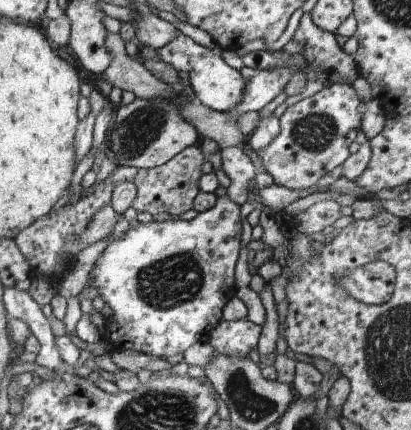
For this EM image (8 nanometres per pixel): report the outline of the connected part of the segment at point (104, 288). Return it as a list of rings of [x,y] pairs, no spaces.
[[[224,187],[218,188],[217,200],[214,206],[205,212],[198,213],[198,216],[193,220],[168,220],[165,222],[152,221],[148,224],[141,224],[137,228],[130,228],[127,234],[121,240],[116,240],[108,244],[106,250],[102,252],[100,258],[95,263],[93,270],[90,272],[90,277],[94,278],[92,282],[93,294],[99,294],[104,300],[105,304],[112,309],[112,316],[106,319],[104,334],[102,340],[110,344],[110,353],[113,351],[132,350],[132,352],[139,352],[140,354],[149,355],[157,359],[163,359],[177,354],[183,354],[191,348],[194,344],[205,342],[209,339],[211,331],[216,326],[220,325],[223,320],[223,309],[235,294],[235,267],[239,258],[240,249],[242,248],[242,210],[241,206],[233,202],[227,194]]]

